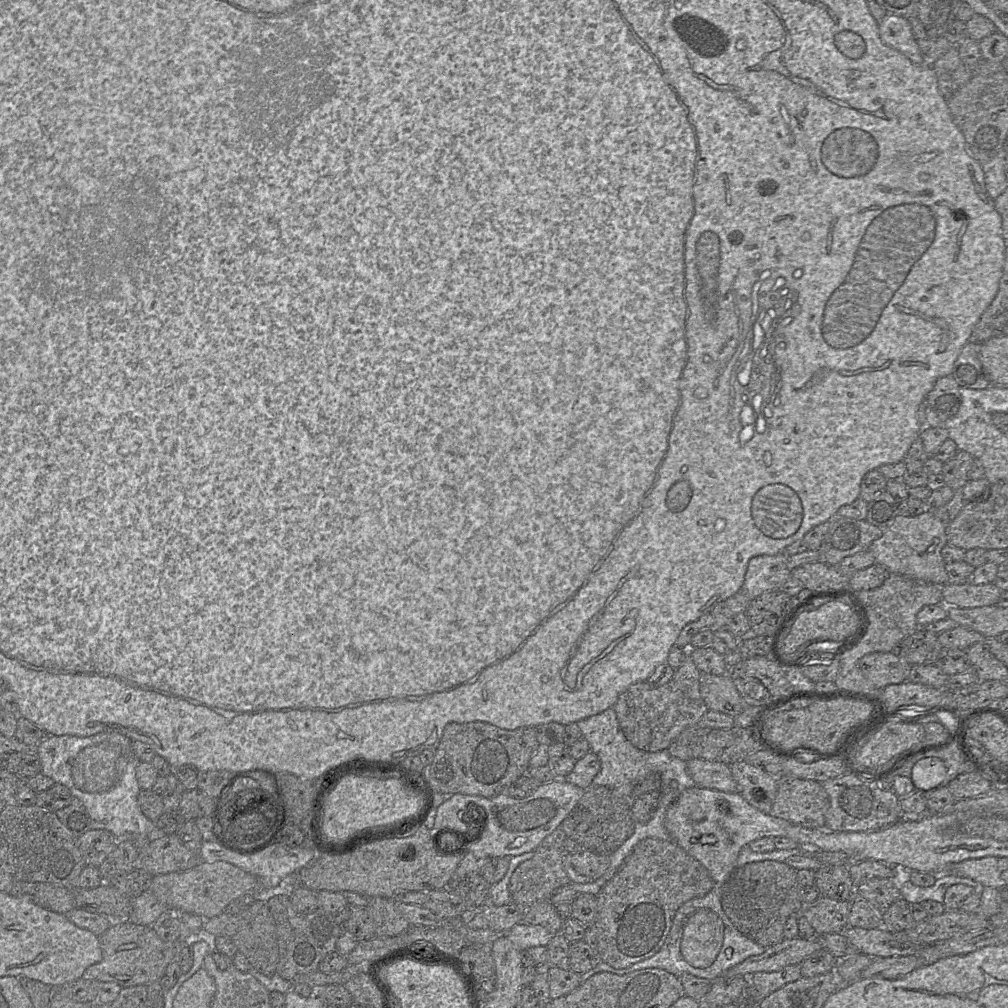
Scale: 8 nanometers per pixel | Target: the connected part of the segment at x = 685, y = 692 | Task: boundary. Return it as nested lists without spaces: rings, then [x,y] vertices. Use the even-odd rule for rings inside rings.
[[[687,653],[687,658],[666,684],[653,687],[641,681],[623,691],[613,708],[627,740],[640,750],[657,752],[667,749],[686,728],[697,725],[708,710],[700,694],[700,674]]]

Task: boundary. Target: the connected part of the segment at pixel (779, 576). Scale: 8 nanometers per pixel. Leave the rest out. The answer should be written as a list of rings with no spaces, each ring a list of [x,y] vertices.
[[[784,552],[752,557],[747,566],[742,591],[753,599],[766,591],[781,590],[791,577]]]

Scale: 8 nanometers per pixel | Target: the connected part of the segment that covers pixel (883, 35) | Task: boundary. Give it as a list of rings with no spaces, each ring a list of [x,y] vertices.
[[[887,13],[878,22],[880,38],[884,44],[905,55],[914,64],[923,64],[918,39],[913,34],[911,24],[906,17]]]

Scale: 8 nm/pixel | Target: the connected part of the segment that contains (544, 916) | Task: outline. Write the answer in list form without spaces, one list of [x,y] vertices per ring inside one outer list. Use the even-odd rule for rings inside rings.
[[[563,843],[562,848],[543,847],[540,844],[534,850],[532,858],[519,864],[509,882],[511,903],[523,908],[523,923],[542,926],[553,935],[561,933],[564,921],[557,914],[550,897],[554,890],[570,883],[563,859]]]

